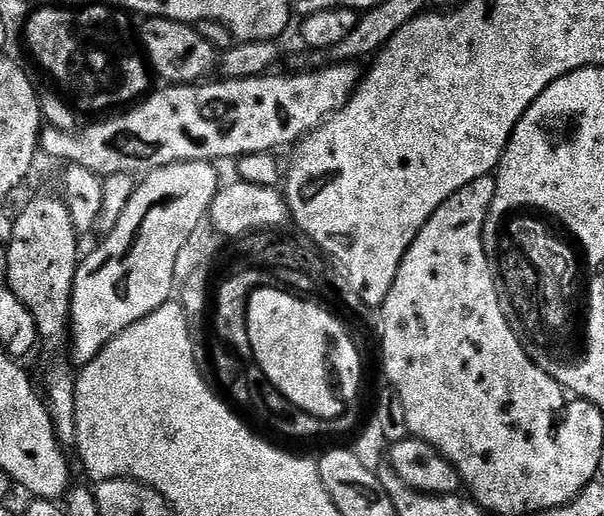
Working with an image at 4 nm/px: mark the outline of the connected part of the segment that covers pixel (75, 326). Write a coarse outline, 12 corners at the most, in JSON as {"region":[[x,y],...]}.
{"region":[[219,168],[148,171],[82,255],[69,347],[92,362],[172,301]]}

